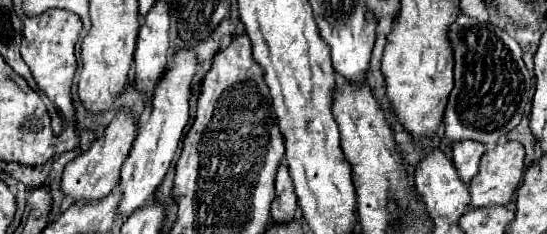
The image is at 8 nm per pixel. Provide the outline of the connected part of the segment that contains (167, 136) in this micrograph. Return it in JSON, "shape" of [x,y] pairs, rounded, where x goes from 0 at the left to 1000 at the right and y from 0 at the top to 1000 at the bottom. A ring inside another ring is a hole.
{"shape":[[[349,214],[324,222],[316,239],[316,291],[309,291],[302,308],[302,325],[294,333],[294,350],[276,419],[276,487],[272,487],[269,521],[261,521],[254,538],[254,573],[250,573],[243,632],[221,718],[218,812],[221,812],[225,846],[214,880],[214,906],[225,915],[225,932],[236,932],[247,897],[254,897],[254,880],[265,880],[272,863],[272,846],[280,838],[283,803],[294,786],[294,769],[316,684],[327,590],[346,513],[346,368],[349,368],[356,291],[360,291],[360,256]]]}

